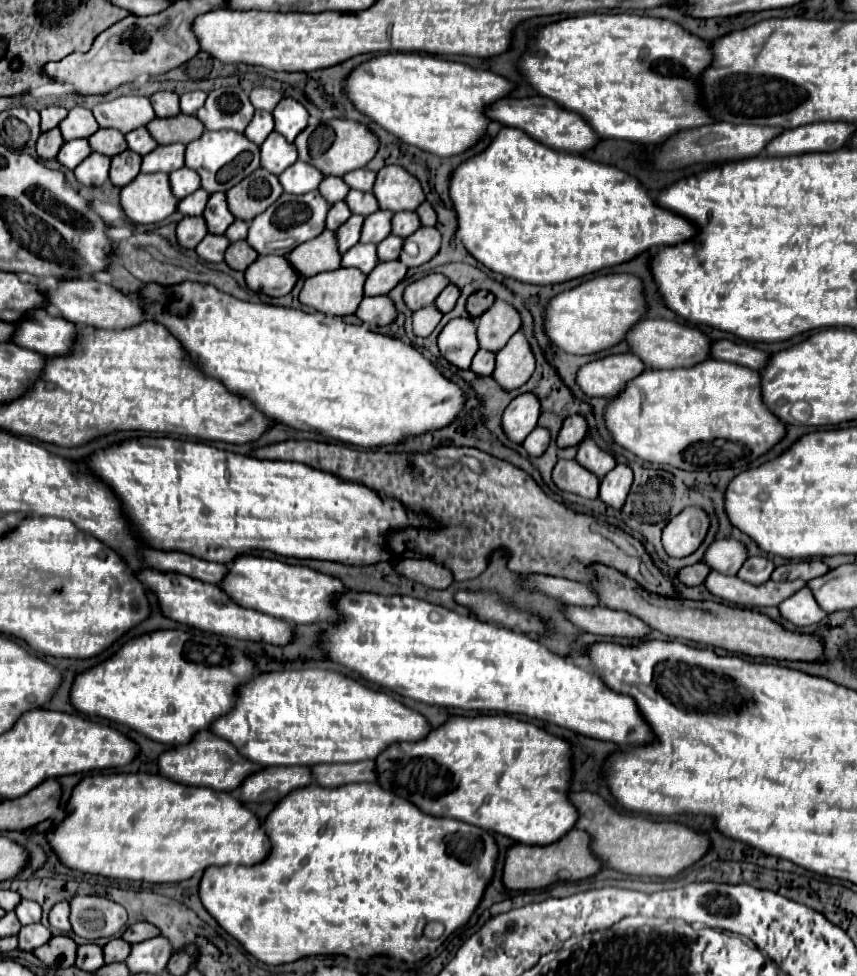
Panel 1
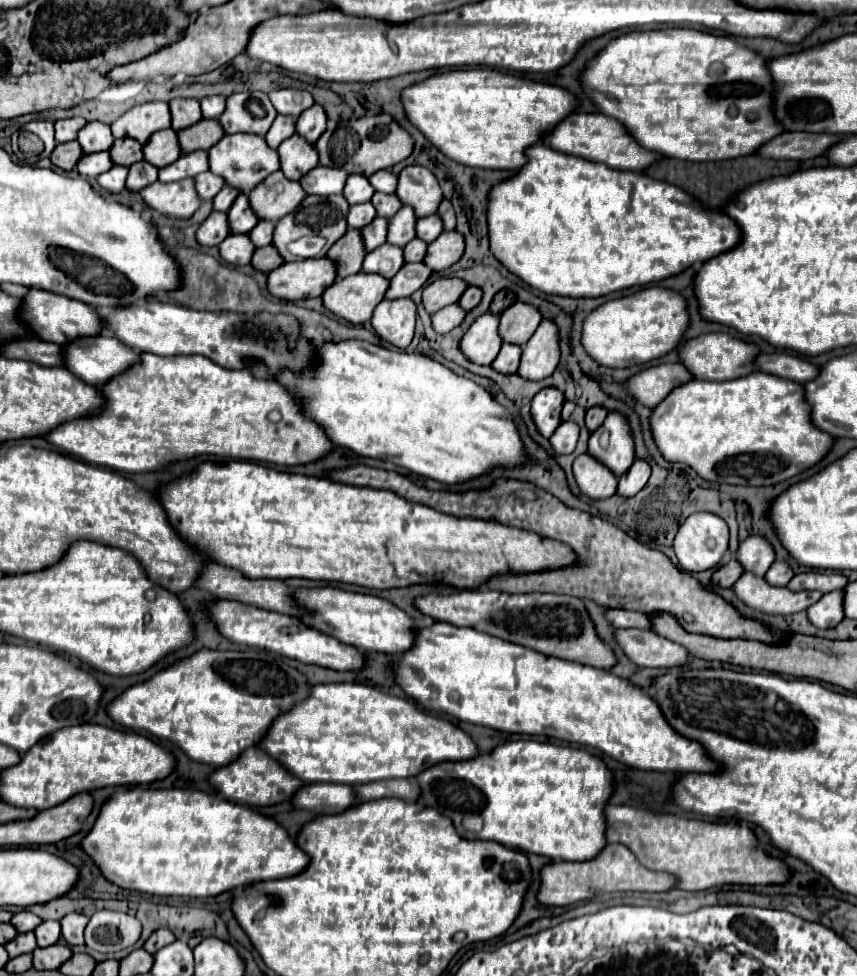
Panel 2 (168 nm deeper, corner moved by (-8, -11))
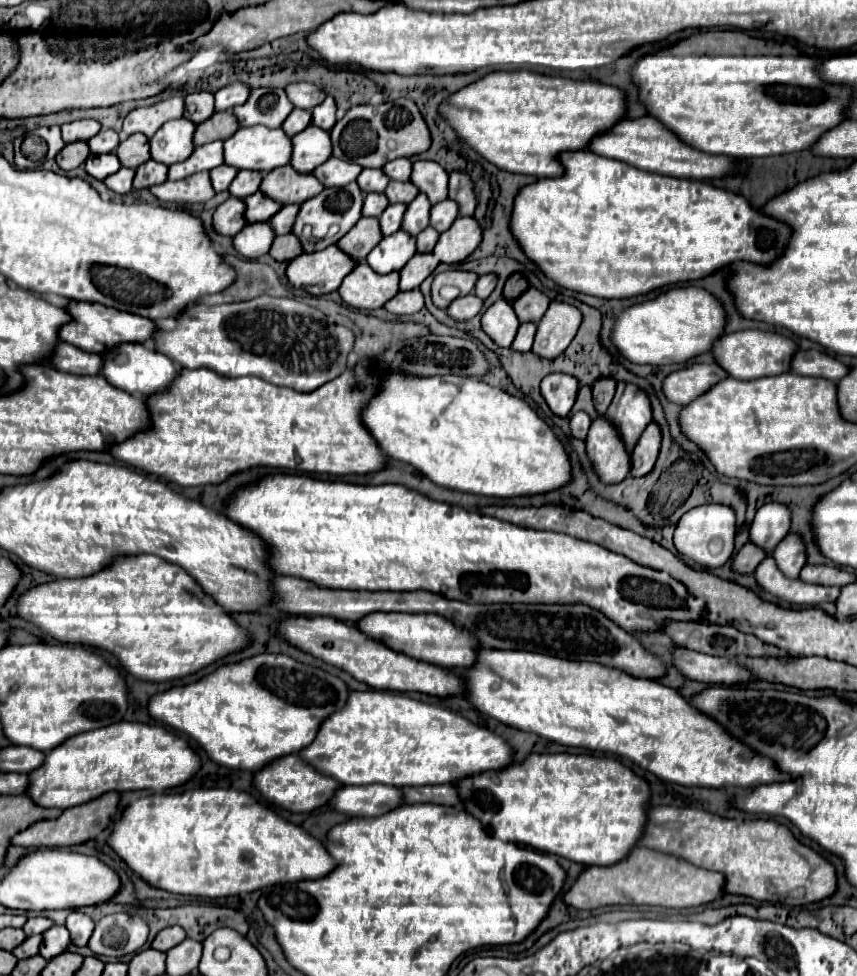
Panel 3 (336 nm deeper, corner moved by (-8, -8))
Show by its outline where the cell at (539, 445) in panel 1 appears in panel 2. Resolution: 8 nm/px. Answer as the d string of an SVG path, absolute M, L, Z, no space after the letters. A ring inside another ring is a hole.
M561 423L551 435L549 443L557 455L569 455L573 453L577 439L579 439L579 427L575 423Z

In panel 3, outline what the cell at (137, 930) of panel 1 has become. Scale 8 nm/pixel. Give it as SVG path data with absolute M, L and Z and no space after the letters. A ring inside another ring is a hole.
M169 926L169 928L165 928L165 930L161 930L157 936L155 936L155 940L153 940L153 948L155 950L163 950L163 952L167 952L167 950L171 950L173 946L177 946L179 942L183 942L187 938L187 934L185 934L185 930L181 928L181 926Z

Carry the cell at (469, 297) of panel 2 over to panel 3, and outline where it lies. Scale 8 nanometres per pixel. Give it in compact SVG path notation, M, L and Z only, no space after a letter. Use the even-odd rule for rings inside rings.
M485 274L485 276L479 276L477 280L477 286L475 286L475 294L479 298L487 298L493 290L495 290L495 284L497 284L497 276L495 274Z

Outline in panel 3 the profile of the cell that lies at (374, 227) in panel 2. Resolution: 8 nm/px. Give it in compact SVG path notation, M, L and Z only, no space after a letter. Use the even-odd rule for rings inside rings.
M389 204L387 210L381 214L381 232L383 236L389 236L401 228L403 214L407 210L407 204Z

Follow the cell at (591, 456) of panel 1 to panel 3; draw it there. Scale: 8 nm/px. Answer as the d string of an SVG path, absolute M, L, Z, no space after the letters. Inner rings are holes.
M619 382L617 394L607 410L607 418L619 428L625 446L633 450L641 432L653 420L649 396L635 384Z

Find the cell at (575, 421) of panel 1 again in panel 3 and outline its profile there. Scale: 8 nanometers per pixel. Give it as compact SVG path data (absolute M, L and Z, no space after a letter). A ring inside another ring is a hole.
M603 376L603 380L595 380L593 384L593 402L599 414L607 412L611 400L615 394L615 380L611 380L609 376Z

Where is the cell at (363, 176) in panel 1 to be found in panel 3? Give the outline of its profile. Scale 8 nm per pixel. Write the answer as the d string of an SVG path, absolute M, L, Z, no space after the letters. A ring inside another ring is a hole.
M397 158L397 160L391 160L383 166L385 174L391 178L391 180L399 180L399 182L407 182L411 178L411 160L409 158Z

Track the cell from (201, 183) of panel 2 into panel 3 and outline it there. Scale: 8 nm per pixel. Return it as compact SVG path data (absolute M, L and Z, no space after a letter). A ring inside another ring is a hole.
M227 164L219 166L219 168L213 168L211 170L211 182L213 182L213 188L215 192L221 192L221 190L227 190L229 184L233 182L233 178L237 176L237 168L231 168Z

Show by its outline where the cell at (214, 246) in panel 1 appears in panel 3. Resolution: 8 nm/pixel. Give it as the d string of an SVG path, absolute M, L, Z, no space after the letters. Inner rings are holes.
M269 222L259 224L247 224L237 236L235 236L235 248L245 258L259 258L271 250L271 244L275 240L275 230Z

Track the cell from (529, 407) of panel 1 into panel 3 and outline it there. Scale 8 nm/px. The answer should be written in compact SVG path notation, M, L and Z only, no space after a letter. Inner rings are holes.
M563 372L549 374L541 382L543 398L547 400L549 408L559 416L569 414L569 410L575 404L577 392L579 392L579 380L575 380L575 376L567 376Z

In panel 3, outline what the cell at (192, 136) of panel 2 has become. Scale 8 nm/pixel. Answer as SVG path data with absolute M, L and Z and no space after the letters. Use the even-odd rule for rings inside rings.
M231 110L215 112L209 120L197 124L195 146L203 146L203 144L215 142L215 140L227 140L237 130L239 130L239 122L235 120L235 114Z

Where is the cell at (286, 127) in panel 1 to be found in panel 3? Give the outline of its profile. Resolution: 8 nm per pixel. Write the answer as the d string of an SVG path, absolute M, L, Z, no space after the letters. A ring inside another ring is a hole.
M327 96L319 106L313 108L313 122L311 122L311 124L319 126L319 128L323 128L323 130L331 130L333 124L337 122L335 110L337 110L337 108L335 108L335 100L333 100L331 96Z

